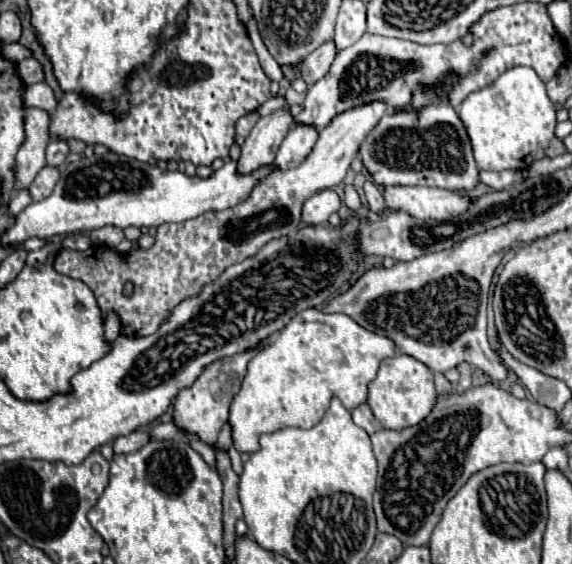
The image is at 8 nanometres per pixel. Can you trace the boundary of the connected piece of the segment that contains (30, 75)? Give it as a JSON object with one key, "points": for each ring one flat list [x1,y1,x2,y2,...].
{"points":[[27,58,23,62,19,62,19,76,25,84,35,84,35,82,43,82,43,66,39,60,35,58]]}

